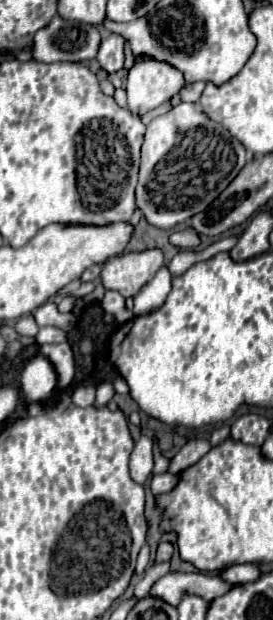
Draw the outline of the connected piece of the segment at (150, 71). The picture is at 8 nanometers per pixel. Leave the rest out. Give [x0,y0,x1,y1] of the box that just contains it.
[127,54,185,114]

